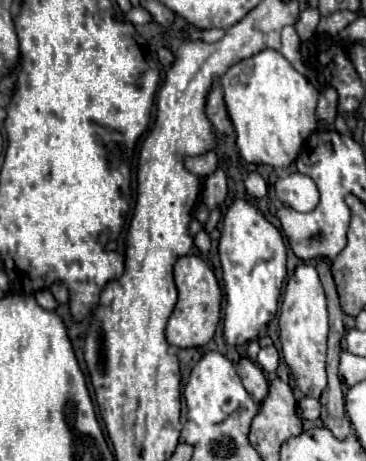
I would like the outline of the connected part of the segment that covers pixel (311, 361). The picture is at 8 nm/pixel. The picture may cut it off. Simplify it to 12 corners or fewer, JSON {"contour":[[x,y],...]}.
{"contour":[[296,268],[280,344],[296,386],[326,386],[328,312],[318,272]]}

